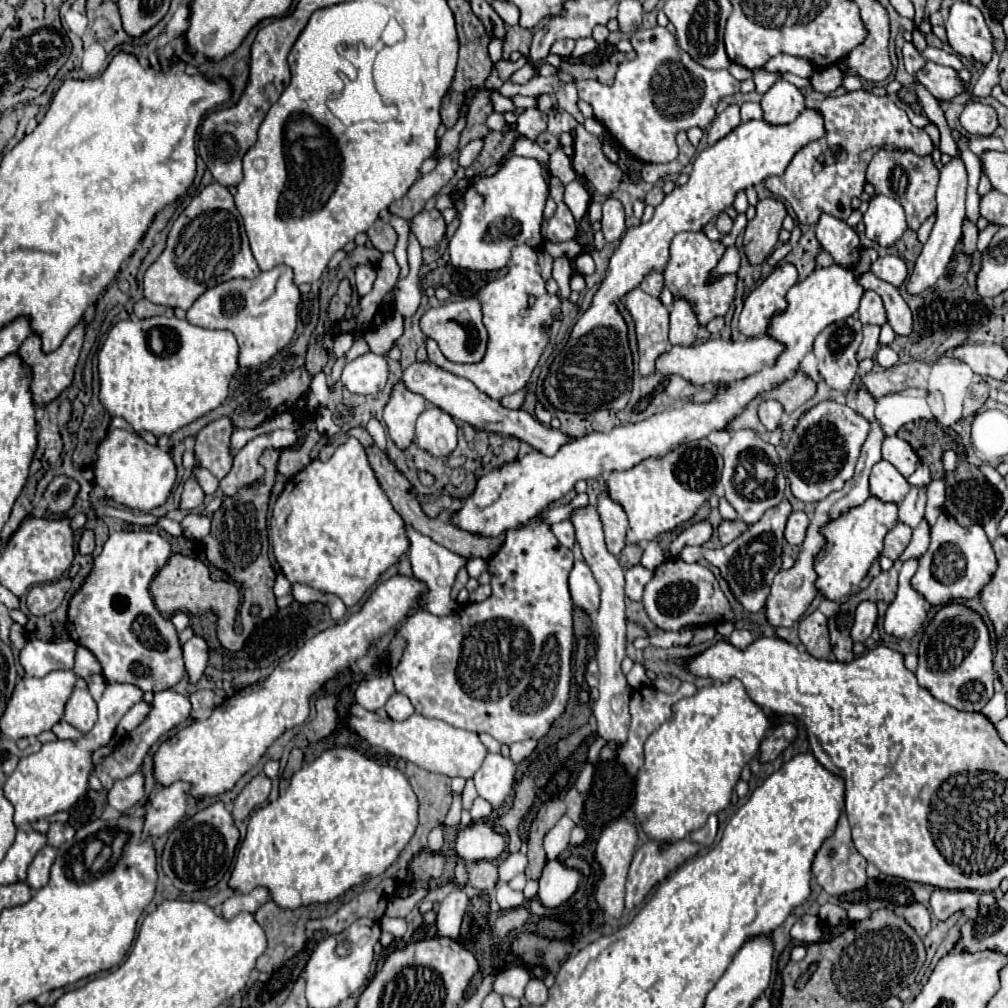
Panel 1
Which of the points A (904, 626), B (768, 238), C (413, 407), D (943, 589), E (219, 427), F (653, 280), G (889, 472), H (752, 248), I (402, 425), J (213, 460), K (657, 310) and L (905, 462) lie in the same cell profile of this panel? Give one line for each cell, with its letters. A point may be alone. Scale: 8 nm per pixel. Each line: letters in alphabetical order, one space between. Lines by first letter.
A
B H
C I
D
E J
F
G
K
L

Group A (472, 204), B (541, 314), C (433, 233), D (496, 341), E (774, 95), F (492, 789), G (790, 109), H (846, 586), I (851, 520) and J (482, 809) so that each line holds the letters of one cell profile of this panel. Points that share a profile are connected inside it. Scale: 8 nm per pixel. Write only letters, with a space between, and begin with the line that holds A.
A
B D
C
E G
F
H I
J

